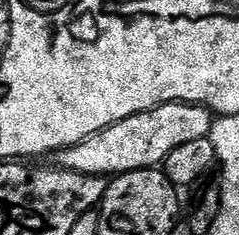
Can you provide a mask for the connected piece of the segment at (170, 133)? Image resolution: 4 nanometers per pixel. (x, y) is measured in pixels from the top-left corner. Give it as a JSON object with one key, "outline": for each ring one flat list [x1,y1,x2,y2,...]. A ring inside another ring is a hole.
{"outline":[[161,104,152,110,132,114,132,118,124,118,120,122,100,130,96,134,84,138,84,142,76,142,76,146,61,148,59,152,53,153,52,160,57,167,64,170,72,170,76,174,84,174,85,176,100,176,103,178,123,176,132,170,156,168,165,165,168,154,172,154,172,150,177,150,188,142,209,136,210,127,213,126,215,119,215,113,199,104]]}

